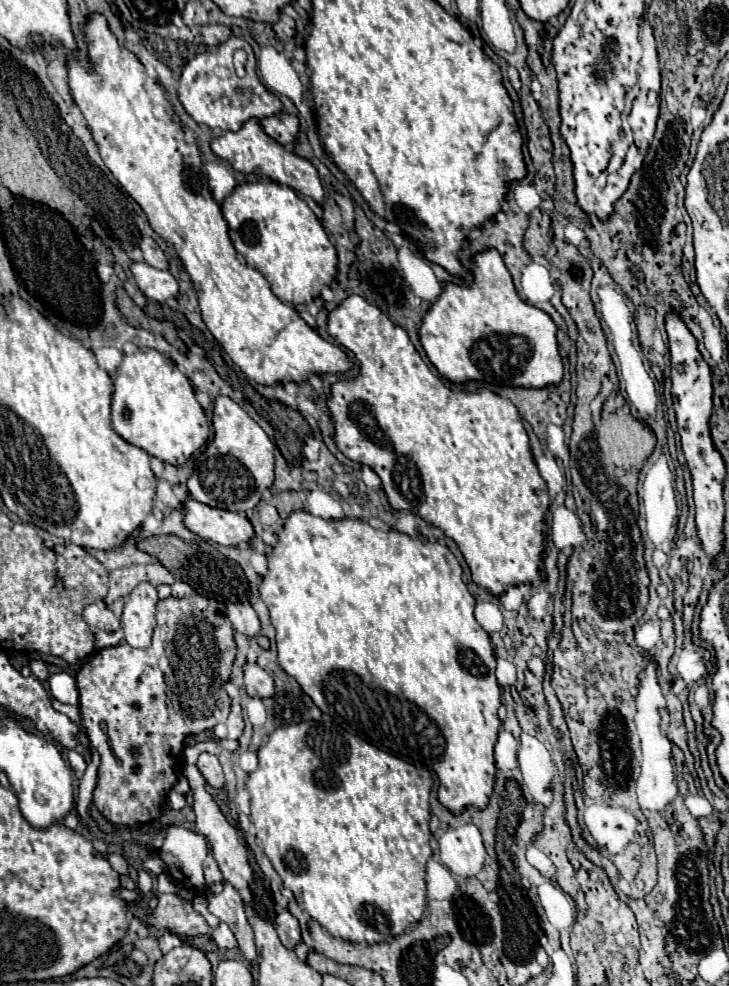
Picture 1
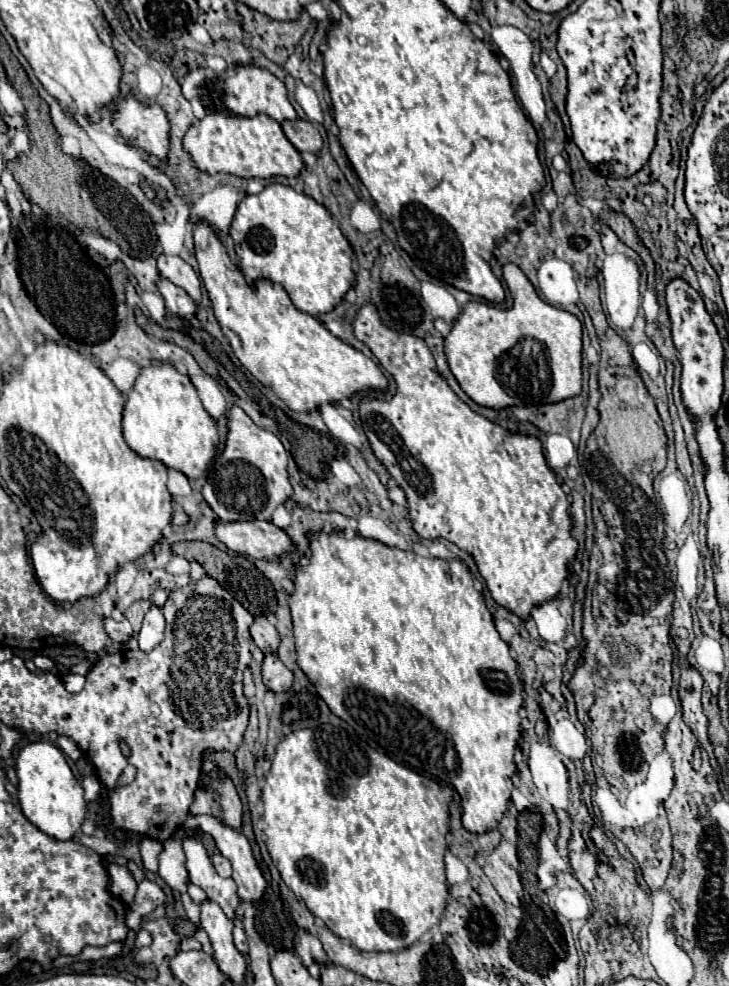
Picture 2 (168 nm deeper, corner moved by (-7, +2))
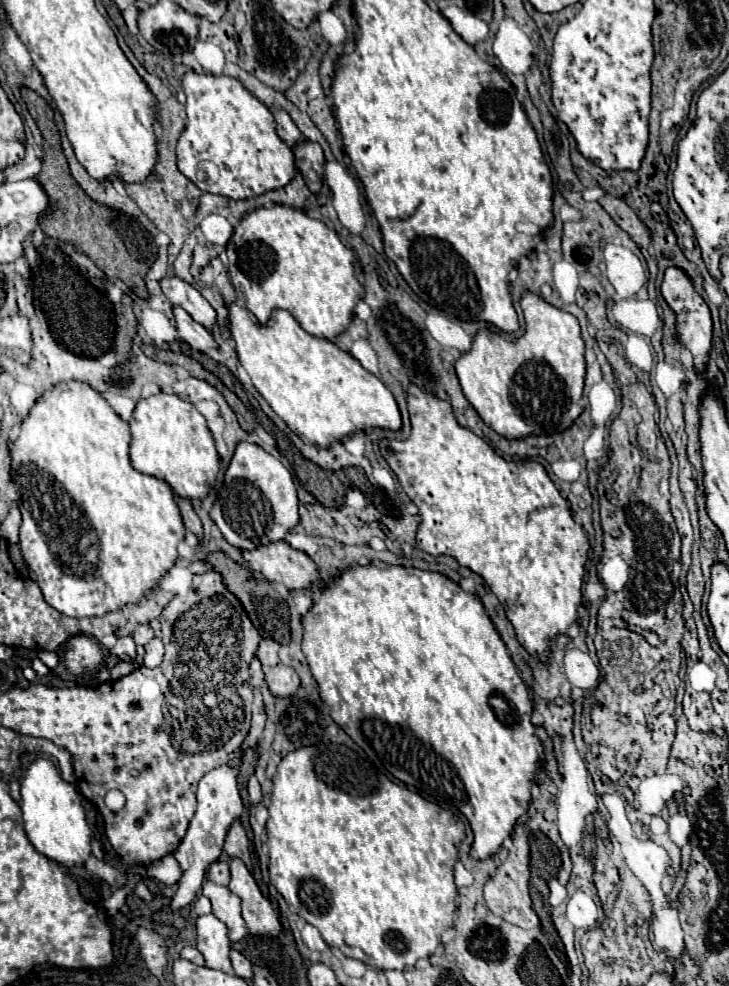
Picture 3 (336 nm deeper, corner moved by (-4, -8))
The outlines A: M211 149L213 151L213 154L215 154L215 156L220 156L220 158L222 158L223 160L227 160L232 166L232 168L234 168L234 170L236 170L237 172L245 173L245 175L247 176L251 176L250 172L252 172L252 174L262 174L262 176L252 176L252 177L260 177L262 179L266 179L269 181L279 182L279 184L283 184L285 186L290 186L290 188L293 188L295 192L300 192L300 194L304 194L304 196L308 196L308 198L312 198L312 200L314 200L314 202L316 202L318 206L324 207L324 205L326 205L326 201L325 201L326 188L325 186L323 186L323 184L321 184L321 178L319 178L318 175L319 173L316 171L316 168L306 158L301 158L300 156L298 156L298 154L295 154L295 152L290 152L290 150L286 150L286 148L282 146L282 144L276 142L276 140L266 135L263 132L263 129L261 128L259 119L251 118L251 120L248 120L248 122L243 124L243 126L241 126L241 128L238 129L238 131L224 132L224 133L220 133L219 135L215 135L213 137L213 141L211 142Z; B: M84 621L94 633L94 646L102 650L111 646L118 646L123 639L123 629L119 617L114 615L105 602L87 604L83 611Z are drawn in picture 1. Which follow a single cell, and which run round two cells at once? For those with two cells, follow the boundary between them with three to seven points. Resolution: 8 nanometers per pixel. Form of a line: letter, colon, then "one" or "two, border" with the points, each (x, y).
A: one
B: two, border (120, 629), (118, 628), (115, 631), (96, 629), (93, 631)

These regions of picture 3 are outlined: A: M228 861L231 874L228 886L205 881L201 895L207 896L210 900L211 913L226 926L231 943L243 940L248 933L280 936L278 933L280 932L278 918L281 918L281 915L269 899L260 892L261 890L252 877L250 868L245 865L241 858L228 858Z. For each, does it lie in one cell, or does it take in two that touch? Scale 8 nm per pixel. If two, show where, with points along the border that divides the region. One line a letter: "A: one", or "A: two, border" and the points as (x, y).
A: two, border (227, 886), (239, 897), (241, 917), (249, 932)

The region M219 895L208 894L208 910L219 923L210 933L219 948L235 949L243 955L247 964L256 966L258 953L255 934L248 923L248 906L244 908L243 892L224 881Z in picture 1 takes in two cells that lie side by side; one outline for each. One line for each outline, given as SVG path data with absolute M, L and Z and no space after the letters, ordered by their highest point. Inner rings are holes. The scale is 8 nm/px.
M224 881L219 895L208 894L208 910L216 916L219 923L226 923L237 940L237 951L245 958L247 964L256 966L258 953L255 945L255 934L248 923L248 906L244 908L243 892L236 890Z
M218 923L218 926L211 931L210 935L219 948L237 950L237 940L226 923Z

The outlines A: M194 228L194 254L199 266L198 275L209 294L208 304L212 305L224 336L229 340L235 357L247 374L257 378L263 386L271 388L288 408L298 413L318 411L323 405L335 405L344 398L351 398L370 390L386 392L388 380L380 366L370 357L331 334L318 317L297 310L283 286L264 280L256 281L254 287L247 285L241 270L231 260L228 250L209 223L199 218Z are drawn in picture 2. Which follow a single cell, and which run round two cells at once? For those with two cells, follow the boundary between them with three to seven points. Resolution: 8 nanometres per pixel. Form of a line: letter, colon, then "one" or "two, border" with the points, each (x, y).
A: one

